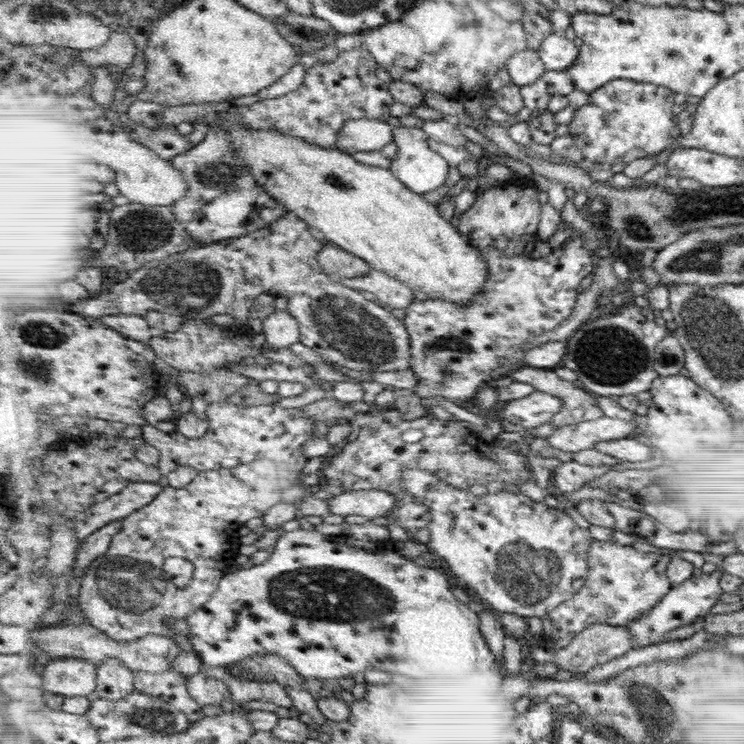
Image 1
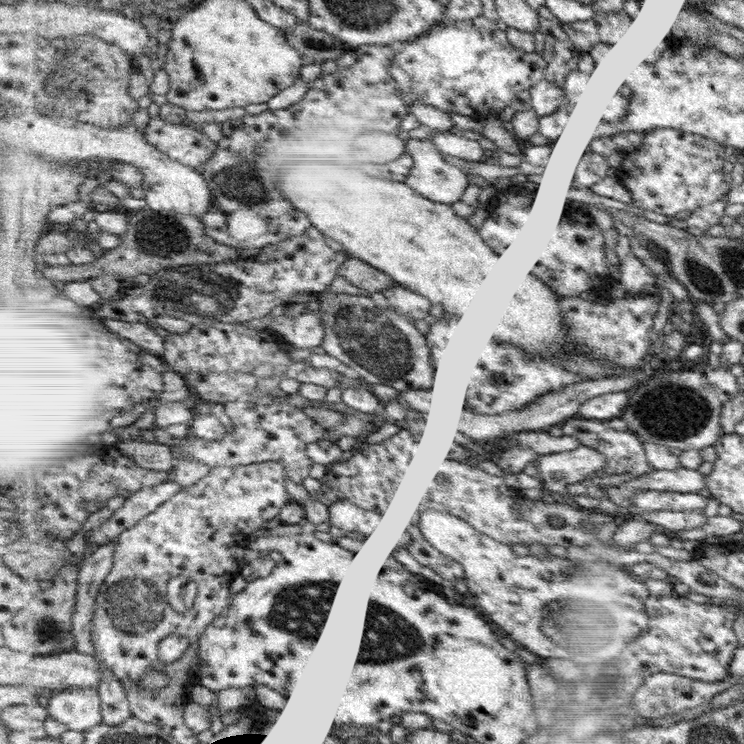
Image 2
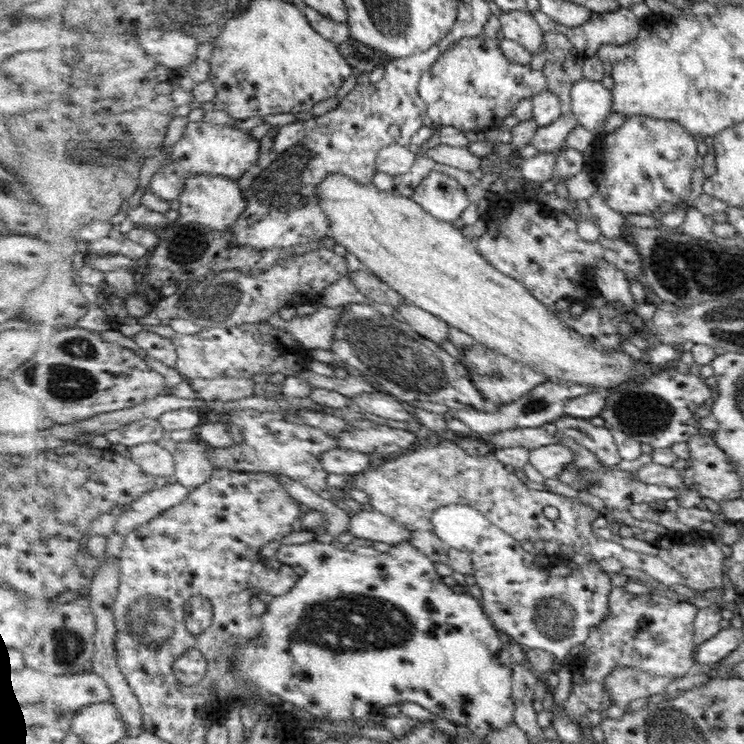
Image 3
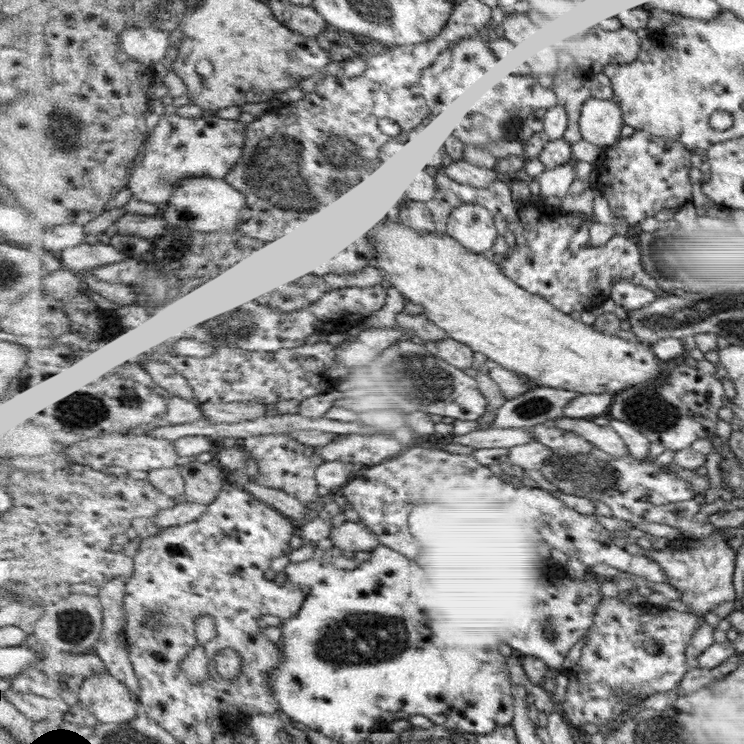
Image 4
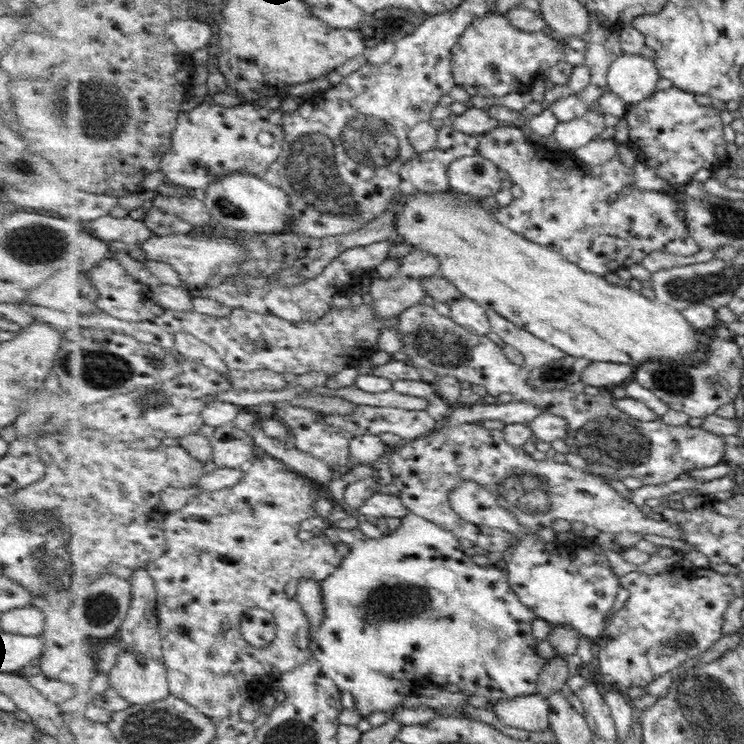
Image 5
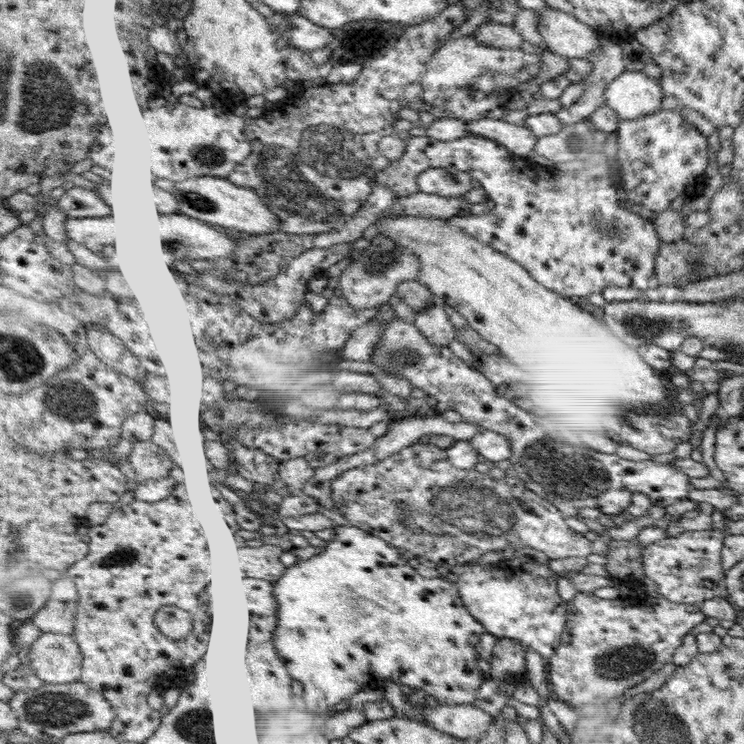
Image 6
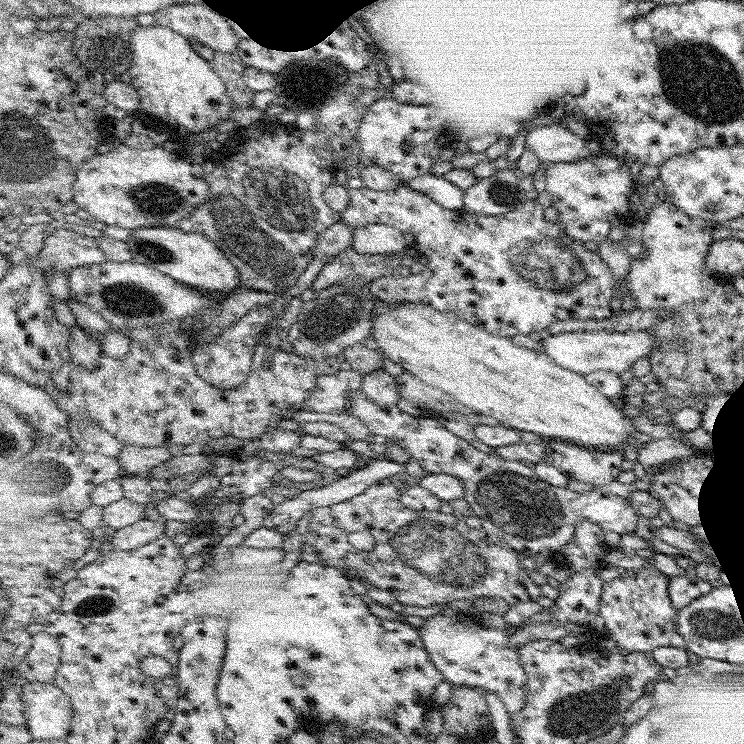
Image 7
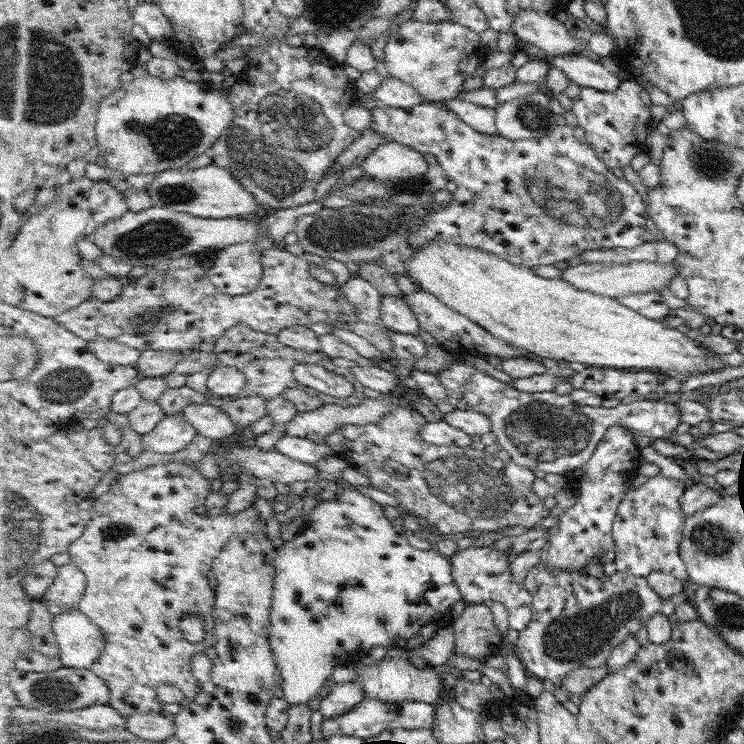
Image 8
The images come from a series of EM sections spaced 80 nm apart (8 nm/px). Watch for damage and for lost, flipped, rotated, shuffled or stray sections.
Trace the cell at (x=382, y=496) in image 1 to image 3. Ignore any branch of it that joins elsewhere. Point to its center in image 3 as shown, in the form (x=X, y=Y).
(x=370, y=525)

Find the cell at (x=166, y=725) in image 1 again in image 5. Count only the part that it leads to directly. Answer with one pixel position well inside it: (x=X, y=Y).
(x=145, y=732)

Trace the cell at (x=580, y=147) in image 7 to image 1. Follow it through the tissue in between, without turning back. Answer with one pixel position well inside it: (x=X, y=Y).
(x=558, y=53)

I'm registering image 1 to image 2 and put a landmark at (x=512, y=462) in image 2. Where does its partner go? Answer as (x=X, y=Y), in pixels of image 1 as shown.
(x=471, y=409)

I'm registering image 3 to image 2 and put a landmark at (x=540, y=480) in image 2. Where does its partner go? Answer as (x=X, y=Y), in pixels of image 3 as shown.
(x=543, y=473)

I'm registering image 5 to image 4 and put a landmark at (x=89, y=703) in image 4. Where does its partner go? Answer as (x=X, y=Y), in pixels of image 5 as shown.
(x=117, y=688)

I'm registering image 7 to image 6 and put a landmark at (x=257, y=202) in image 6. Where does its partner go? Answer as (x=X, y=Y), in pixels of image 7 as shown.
(x=209, y=250)

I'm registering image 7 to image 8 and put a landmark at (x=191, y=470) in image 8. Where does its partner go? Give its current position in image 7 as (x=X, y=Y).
(x=163, y=557)

